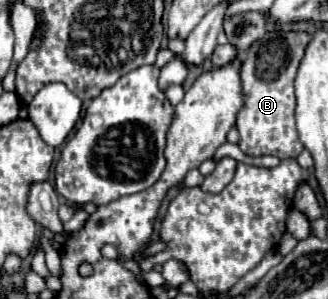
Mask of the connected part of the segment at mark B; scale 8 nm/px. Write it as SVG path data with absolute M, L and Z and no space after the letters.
M269 31L249 47L247 57L241 65L245 105L237 115L237 129L241 133L239 149L245 155L273 155L279 159L289 159L297 157L303 151L293 117L293 79L309 41L311 35L303 31Z

